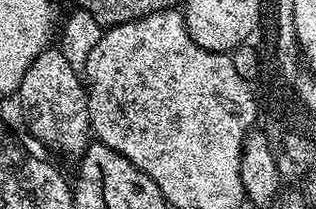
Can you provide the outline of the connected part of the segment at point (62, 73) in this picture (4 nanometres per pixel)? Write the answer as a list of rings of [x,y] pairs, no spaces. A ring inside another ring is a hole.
[[[45,48],[26,68],[18,91],[20,114],[28,130],[48,150],[75,159],[90,142],[88,96],[81,75],[70,68],[58,48]]]

